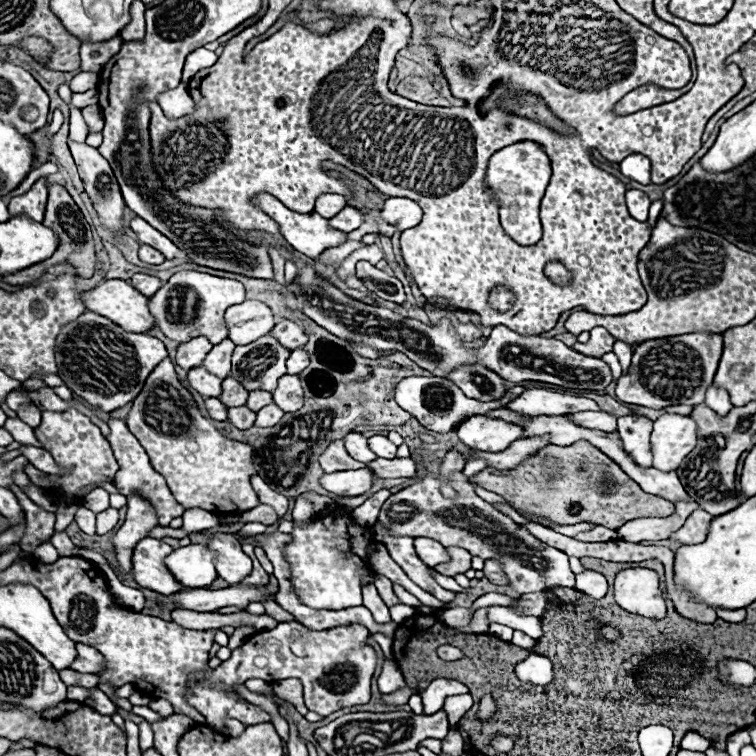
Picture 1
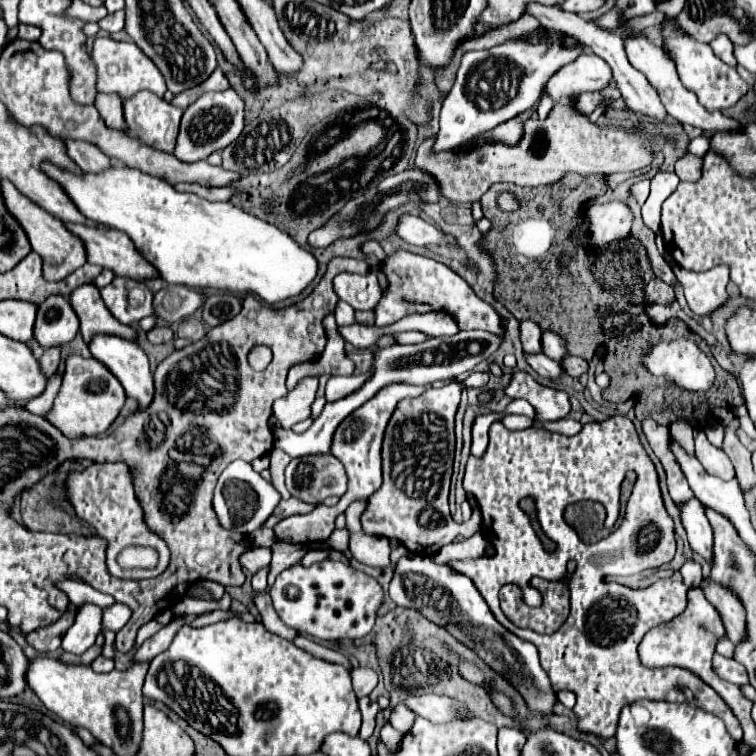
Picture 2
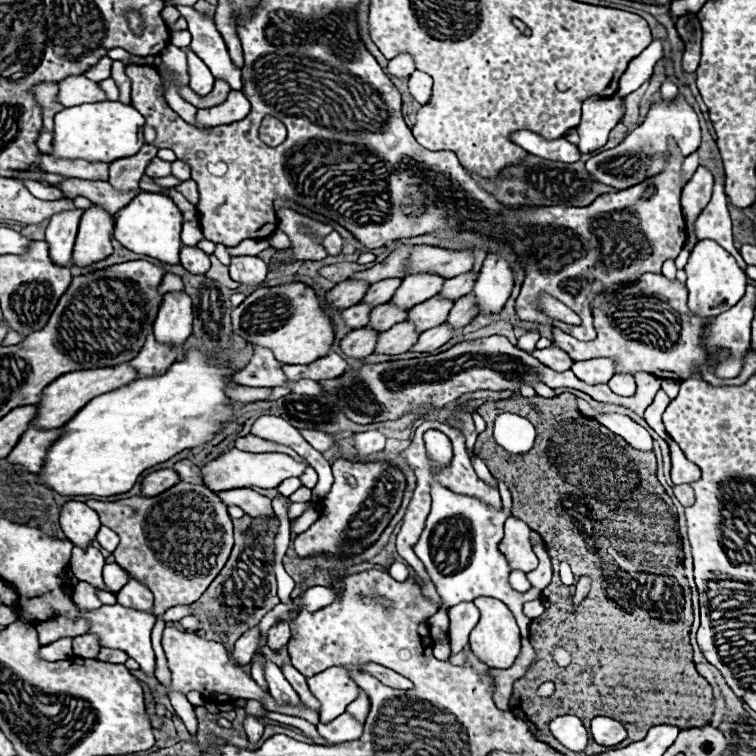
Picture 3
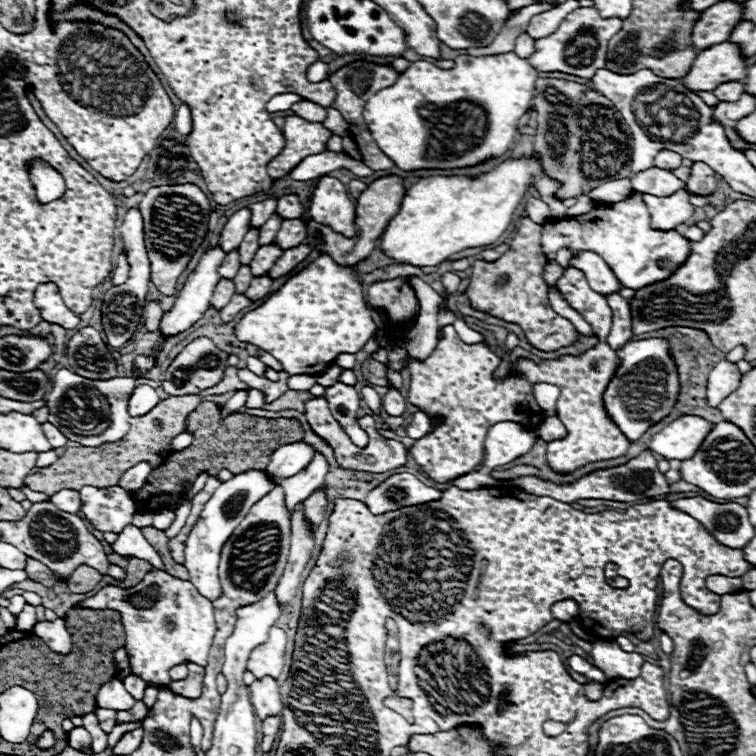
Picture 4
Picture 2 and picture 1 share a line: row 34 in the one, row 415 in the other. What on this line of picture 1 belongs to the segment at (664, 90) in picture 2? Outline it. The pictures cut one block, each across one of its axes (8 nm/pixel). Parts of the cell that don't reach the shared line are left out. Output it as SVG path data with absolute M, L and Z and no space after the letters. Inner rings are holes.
M630 414L618 418L618 434L624 450L638 460L638 466L652 466L652 444L650 444L652 420L646 416Z

